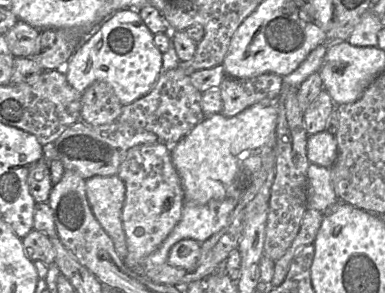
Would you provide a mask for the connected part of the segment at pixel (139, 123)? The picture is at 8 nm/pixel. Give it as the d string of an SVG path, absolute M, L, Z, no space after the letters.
M181 66L163 71L148 94L123 106L116 121L136 130L151 132L166 145L177 144L205 118L201 109L202 93L192 85L190 72L194 71L185 70Z

